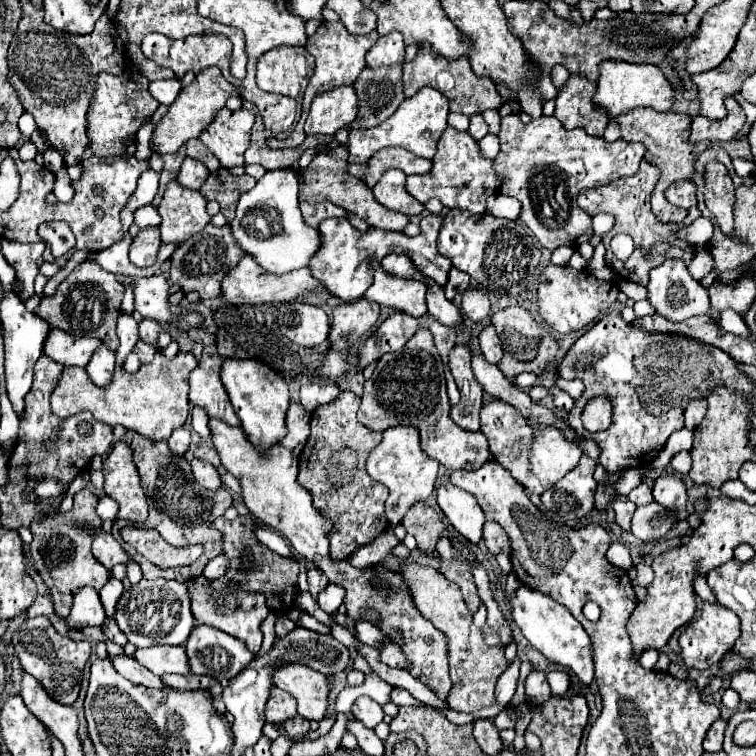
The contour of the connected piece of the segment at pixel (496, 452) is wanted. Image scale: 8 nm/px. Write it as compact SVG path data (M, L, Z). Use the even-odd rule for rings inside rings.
M492 401L482 407L480 413L480 431L488 437L490 451L494 459L512 473L514 479L518 479L528 493L542 495L550 485L560 481L570 469L574 469L580 461L580 447L564 437L564 433L558 427L546 427L540 423L528 421L532 427L532 433L528 439L524 439L524 417L506 401Z

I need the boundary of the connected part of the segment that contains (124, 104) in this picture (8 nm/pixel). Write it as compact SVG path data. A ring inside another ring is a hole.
M108 73L98 75L96 83L96 95L90 103L88 113L88 133L90 133L90 149L98 157L118 155L126 151L124 139L132 139L138 129L146 123L146 119L152 117L152 113L158 109L158 101L148 91L148 79L142 75L142 89L136 85L130 77L114 77Z

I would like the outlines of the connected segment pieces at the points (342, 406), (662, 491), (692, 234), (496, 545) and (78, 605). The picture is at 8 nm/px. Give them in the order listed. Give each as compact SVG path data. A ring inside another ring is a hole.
M342 391L334 401L320 405L310 419L310 437L304 445L304 451L300 453L300 473L298 473L298 483L308 489L314 497L314 505L320 507L330 519L334 519L334 533L330 535L330 555L340 561L348 559L358 547L372 543L378 535L390 529L390 523L384 515L384 501L388 497L388 489L376 481L370 479L366 473L366 459L370 451L382 441L382 433L374 433L366 429L362 423L356 419L356 411L360 407L360 399L352 391Z
M664 473L654 481L654 499L678 513L678 519L686 519L686 485L674 473Z
M698 217L692 225L688 225L688 227L678 231L678 235L682 239L686 235L686 241L690 245L696 245L696 247L706 247L710 243L712 233L714 233L714 223L708 217Z
M486 521L486 525L484 525L484 543L490 549L490 553L494 553L494 555L498 555L498 553L510 555L512 553L508 535L504 533L504 529L498 523Z
M84 587L74 597L72 611L68 615L68 623L72 627L86 627L86 625L102 625L106 621L106 611L100 601L100 595L96 589Z

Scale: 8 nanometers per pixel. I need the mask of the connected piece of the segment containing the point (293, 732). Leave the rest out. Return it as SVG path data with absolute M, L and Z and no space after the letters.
M296 715L294 719L290 719L290 721L282 723L282 727L286 729L286 733L288 733L290 737L300 737L302 733L306 733L306 731L310 729L310 723L308 723L304 717Z

